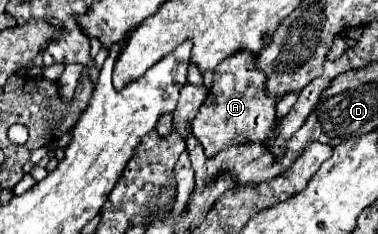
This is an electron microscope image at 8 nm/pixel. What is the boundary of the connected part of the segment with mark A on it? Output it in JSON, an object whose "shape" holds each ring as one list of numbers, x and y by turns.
{"shape":[[247,50,227,58,215,68,213,88,201,106,197,118,191,122,193,136,203,144,207,158,215,158,227,146,241,146,247,142,269,142,277,126,275,98,265,96,263,74,255,68,255,56]]}

